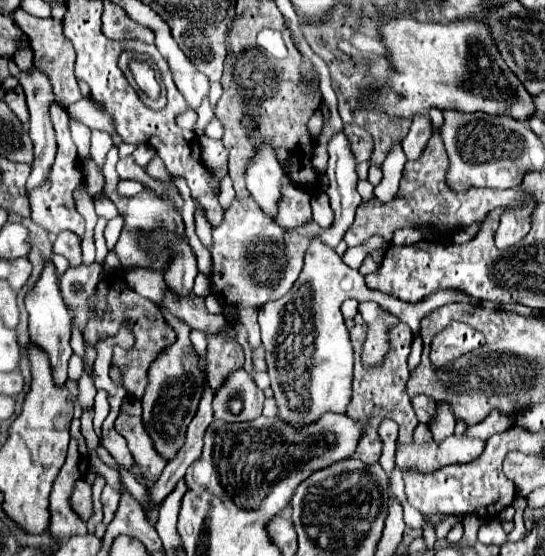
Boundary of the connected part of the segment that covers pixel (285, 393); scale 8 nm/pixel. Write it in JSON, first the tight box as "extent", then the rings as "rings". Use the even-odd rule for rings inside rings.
{"extent":[259,239,471,427],"rings":[[[311,239],[305,253],[305,267],[291,293],[259,311],[261,341],[269,367],[271,389],[279,407],[279,419],[293,427],[307,427],[329,411],[347,411],[351,401],[353,349],[339,309],[345,299],[377,301],[383,309],[407,323],[415,335],[419,333],[421,319],[433,309],[449,303],[471,302],[471,297],[453,289],[432,293],[427,301],[423,301],[423,305],[407,305],[397,297],[373,293],[365,283],[357,283],[357,271],[351,267],[341,267],[341,259],[337,259],[335,249],[325,245],[321,239]]]}

